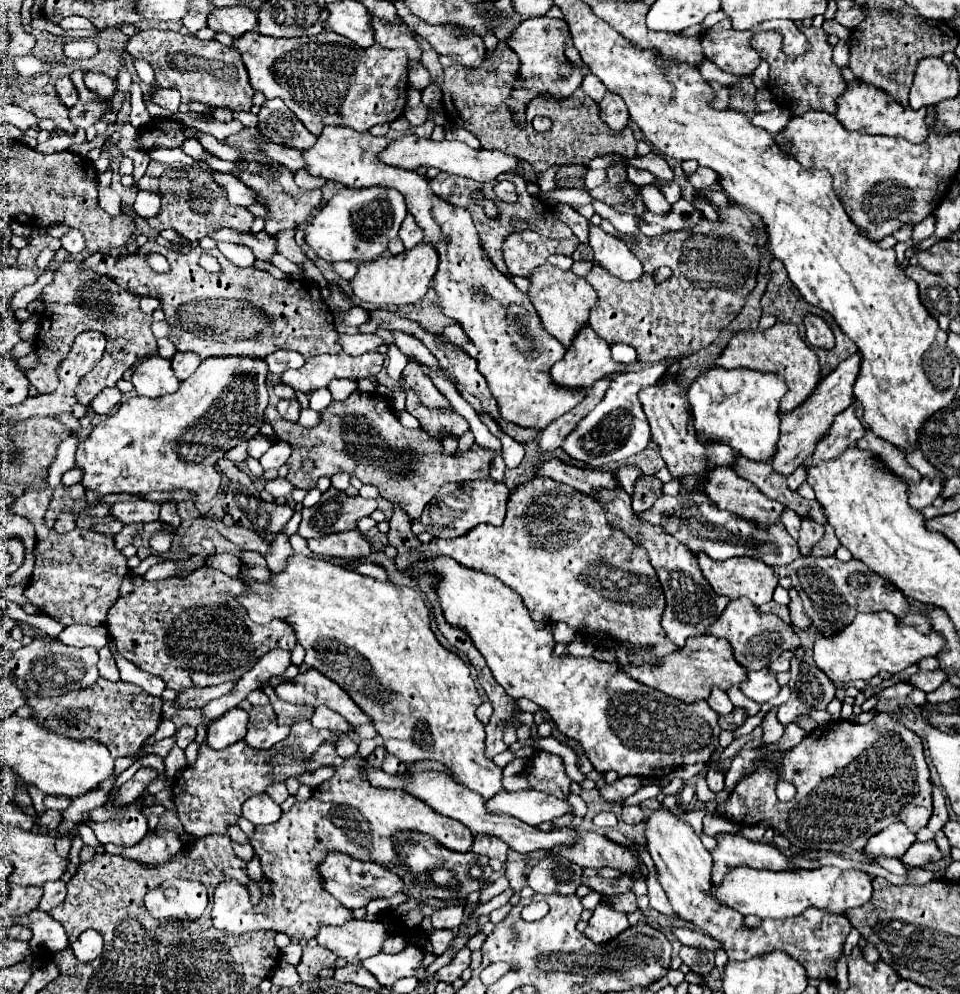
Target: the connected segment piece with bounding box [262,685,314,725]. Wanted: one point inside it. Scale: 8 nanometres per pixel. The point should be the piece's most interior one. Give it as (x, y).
(288, 713)

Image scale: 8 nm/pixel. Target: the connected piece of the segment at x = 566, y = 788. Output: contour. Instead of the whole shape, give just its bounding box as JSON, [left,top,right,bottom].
[522,751,570,799]

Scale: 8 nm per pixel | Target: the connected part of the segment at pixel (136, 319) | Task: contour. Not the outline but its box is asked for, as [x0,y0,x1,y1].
[26,261,156,405]

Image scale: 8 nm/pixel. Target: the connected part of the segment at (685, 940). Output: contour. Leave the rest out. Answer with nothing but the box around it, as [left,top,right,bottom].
[672,927,722,951]

